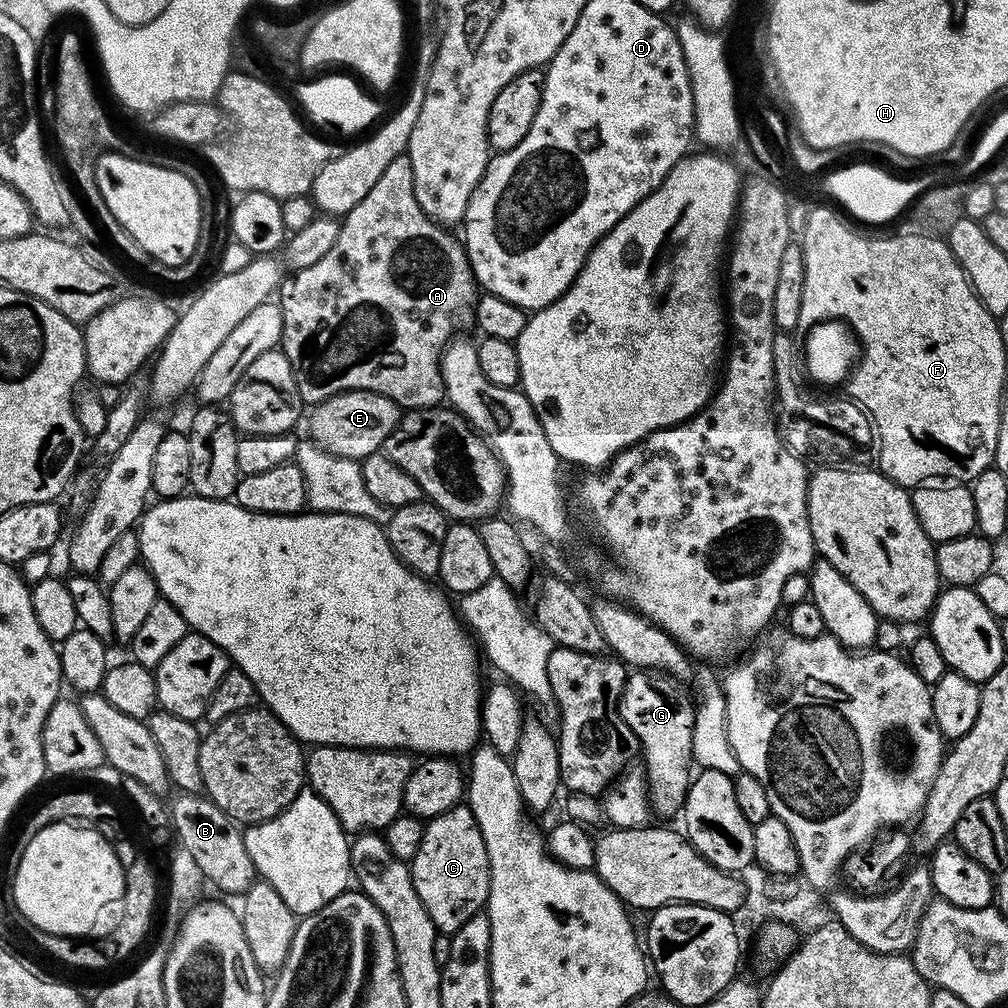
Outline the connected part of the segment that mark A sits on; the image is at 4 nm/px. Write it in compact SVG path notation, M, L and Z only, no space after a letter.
M405 154L394 158L394 162L390 162L390 166L386 166L386 171L378 178L378 182L374 182L374 187L366 193L366 198L362 198L362 202L358 202L358 206L354 206L354 210L350 210L340 220L340 233L338 238L334 242L334 247L331 248L320 261L315 262L312 266L308 266L300 271L293 271L291 275L287 277L281 283L278 289L278 303L280 306L280 313L282 314L282 334L280 335L279 347L286 354L286 358L290 362L292 367L292 373L296 379L296 385L300 391L300 397L304 400L305 405L315 406L320 403L321 400L330 398L331 396L337 396L339 392L377 392L382 394L386 398L390 398L395 404L399 404L401 409L404 410L419 410L421 408L435 408L445 399L444 383L442 382L442 374L440 373L440 358L444 354L444 349L452 343L456 332L459 328L473 327L476 319L476 301L478 299L478 285L476 282L476 275L472 273L472 267L468 261L468 253L464 250L464 245L459 239L456 240L451 236L449 229L443 224L437 224L436 221L431 220L429 216L422 210L422 206L418 206L418 198L414 198L414 170L410 166L410 158Z

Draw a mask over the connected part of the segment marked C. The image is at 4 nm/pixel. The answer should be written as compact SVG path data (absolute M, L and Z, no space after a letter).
M467 806L435 816L423 825L423 830L418 850L410 861L414 890L418 890L418 898L422 898L422 906L426 906L426 914L430 914L437 933L451 934L466 926L474 914L485 911L490 890L486 842Z

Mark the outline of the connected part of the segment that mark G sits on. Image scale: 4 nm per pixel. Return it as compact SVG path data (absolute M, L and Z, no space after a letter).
M655 670L629 671L620 695L619 709L622 722L634 730L640 752L644 756L646 795L653 813L675 817L684 807L690 773L694 768L692 739L696 708L694 700L679 688L677 681L666 672Z

